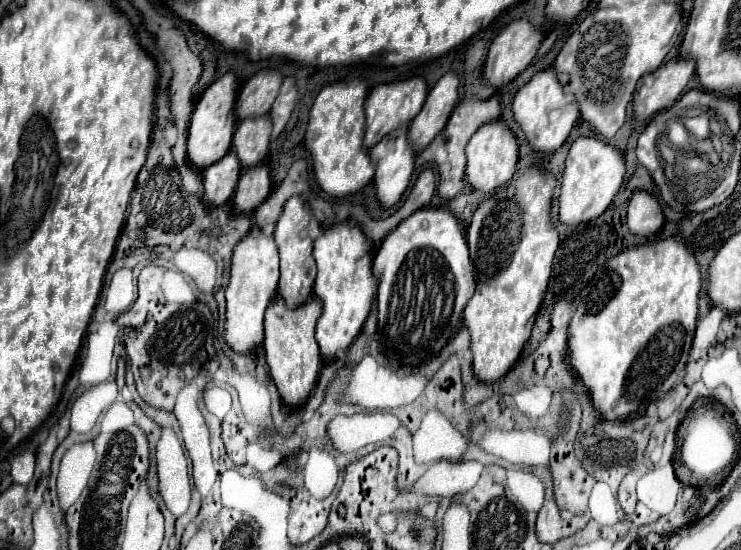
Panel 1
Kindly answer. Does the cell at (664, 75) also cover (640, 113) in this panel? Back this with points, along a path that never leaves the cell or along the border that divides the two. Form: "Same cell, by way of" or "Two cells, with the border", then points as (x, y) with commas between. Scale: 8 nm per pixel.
Same cell, by way of (644, 113)

